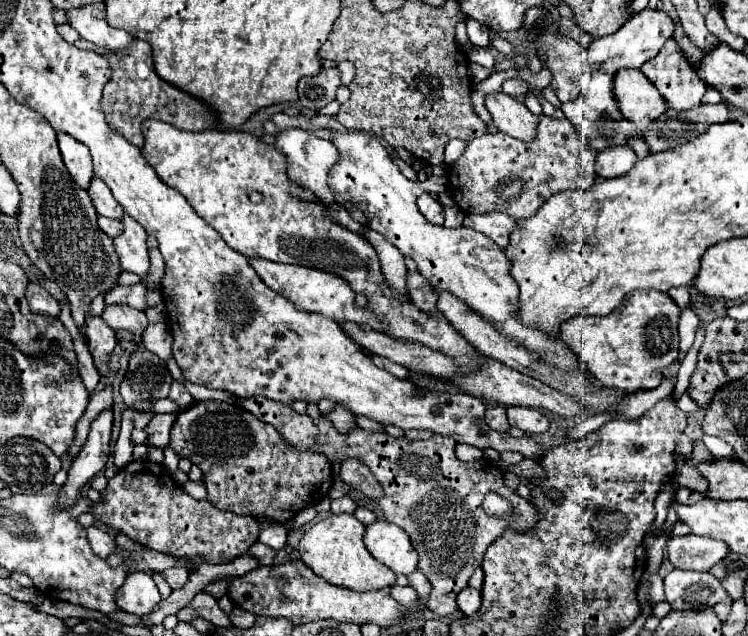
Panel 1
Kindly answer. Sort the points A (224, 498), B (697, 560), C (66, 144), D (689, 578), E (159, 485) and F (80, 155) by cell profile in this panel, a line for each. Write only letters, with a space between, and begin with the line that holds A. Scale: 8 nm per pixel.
A
B
C F
D
E

